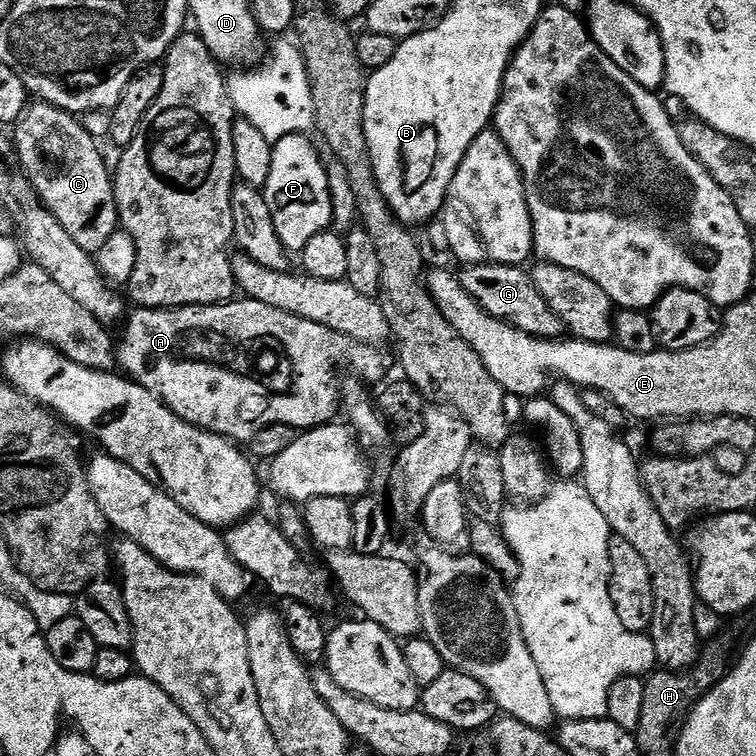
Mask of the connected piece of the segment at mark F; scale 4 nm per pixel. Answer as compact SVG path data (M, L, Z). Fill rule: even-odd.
M304 134L292 135L274 144L270 178L262 189L274 218L274 230L278 230L278 238L282 238L285 248L292 254L303 253L306 242L310 242L314 234L322 234L333 227L326 160L308 138Z

